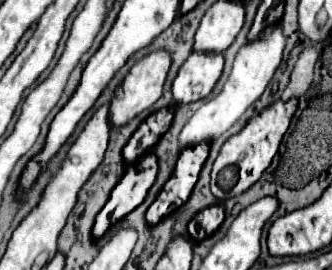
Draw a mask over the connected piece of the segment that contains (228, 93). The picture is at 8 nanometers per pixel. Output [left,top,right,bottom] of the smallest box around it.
[178,26,284,150]

